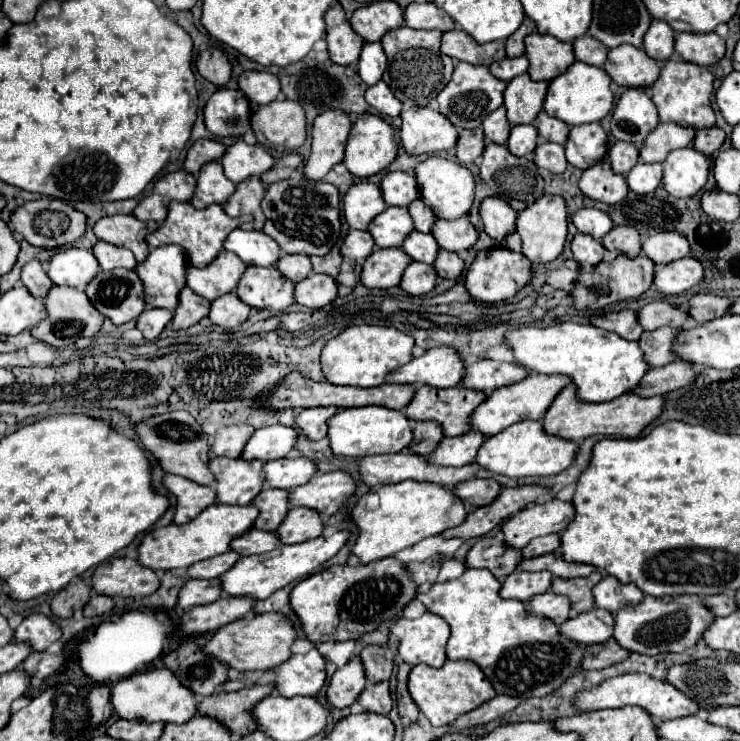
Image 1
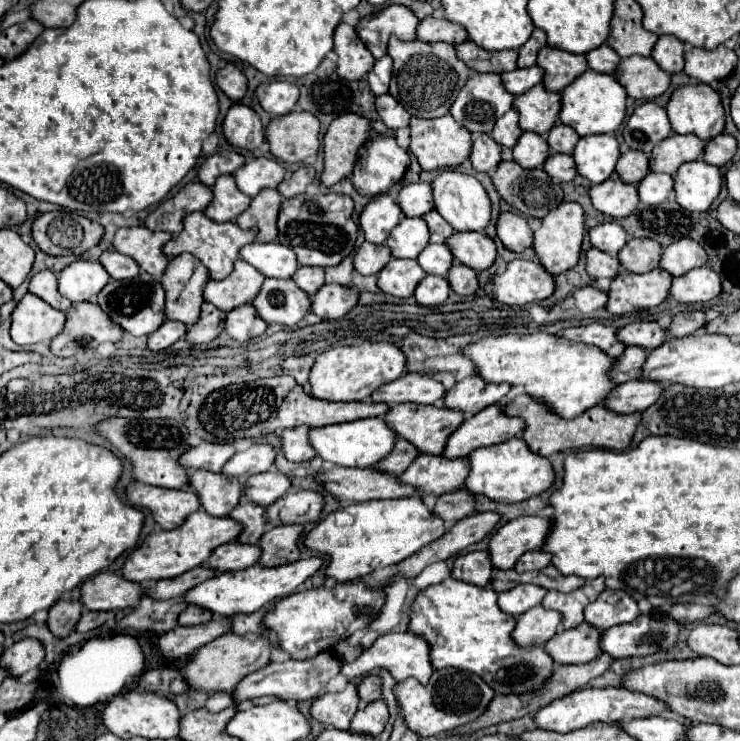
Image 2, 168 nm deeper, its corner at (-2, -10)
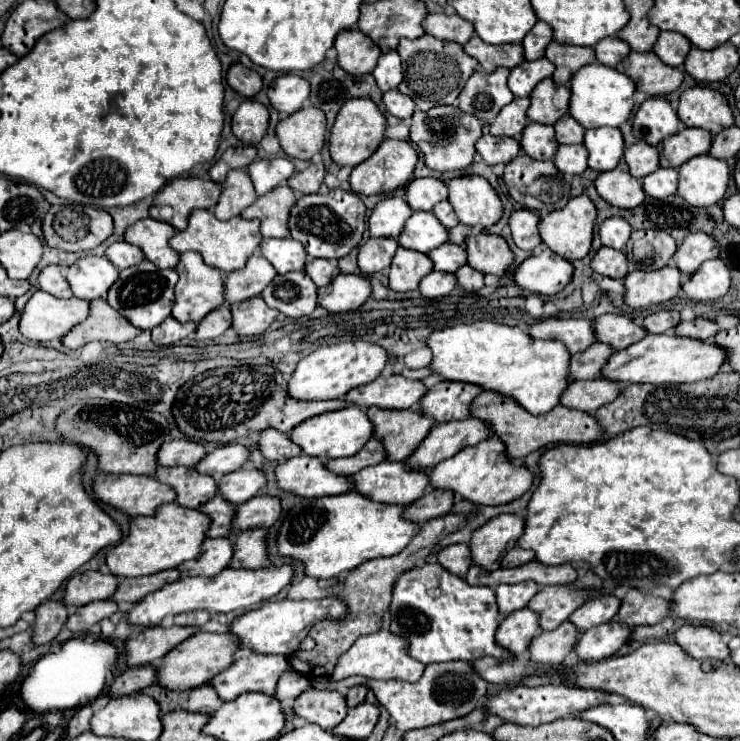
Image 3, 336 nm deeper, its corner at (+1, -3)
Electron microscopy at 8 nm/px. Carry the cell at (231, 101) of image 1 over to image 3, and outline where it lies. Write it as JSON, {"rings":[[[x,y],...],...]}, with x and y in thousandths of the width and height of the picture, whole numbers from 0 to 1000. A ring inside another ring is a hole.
{"rings":[[[331,134],[312,158],[312,174],[331,196],[350,196],[364,169],[364,150],[345,134]]]}

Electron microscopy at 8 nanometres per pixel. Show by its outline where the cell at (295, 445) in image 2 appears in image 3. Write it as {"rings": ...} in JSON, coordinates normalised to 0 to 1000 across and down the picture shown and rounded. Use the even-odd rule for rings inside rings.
{"rings":[[[358,579],[353,584],[350,606],[364,622],[382,622],[382,619],[393,619],[393,617],[401,617],[409,611],[409,609],[404,609],[404,601],[393,598],[388,584],[380,584],[372,579]]]}

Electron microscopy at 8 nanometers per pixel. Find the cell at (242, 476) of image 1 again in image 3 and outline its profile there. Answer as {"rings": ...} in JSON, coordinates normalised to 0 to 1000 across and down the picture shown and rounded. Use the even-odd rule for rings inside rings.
{"rings":[[[247,628],[239,630],[215,630],[212,646],[231,655],[239,663],[239,679],[255,687],[269,687],[285,676],[293,665],[293,652],[285,641],[272,641],[264,633]]]}

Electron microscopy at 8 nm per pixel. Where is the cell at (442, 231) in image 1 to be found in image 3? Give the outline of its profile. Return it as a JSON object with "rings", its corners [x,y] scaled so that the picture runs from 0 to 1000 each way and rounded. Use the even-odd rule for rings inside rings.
{"rings":[[[650,314],[645,320],[634,317],[628,323],[631,355],[650,368],[666,368],[677,374],[693,352],[693,341],[680,320]]]}

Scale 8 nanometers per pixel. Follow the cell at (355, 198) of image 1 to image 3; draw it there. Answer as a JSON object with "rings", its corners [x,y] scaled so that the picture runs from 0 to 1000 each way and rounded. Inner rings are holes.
{"rings":[[[539,263],[515,269],[499,290],[501,320],[536,320],[555,287],[555,279]]]}

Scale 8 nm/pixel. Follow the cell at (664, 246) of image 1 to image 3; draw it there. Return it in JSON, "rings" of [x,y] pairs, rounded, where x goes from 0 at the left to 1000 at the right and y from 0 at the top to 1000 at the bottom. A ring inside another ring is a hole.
{"rings":[[[931,314],[909,344],[909,355],[923,371],[934,371],[950,352],[966,350],[972,344],[972,331],[964,320],[953,314]]]}

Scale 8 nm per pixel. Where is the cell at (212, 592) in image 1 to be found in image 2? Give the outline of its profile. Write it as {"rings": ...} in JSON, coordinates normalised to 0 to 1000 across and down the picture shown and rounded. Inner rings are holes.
{"rings":[[[254,818],[243,834],[241,842],[243,845],[265,845],[265,842],[278,842],[286,837],[286,829],[281,823],[268,823],[268,818]]]}

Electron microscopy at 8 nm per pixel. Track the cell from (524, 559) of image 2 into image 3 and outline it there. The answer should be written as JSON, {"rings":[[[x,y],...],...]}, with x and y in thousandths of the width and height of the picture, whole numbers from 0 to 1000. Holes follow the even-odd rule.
{"rings":[[[693,738],[680,754],[677,754],[677,765],[701,765],[707,760],[715,760],[723,754],[720,744],[712,744],[707,738]]]}

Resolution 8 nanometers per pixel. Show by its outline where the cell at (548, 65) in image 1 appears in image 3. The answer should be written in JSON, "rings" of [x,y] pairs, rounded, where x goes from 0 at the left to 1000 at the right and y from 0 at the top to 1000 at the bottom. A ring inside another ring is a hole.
{"rings":[[[745,55],[739,61],[736,77],[745,80],[745,85],[750,85],[750,101],[747,109],[755,115],[764,115],[772,101],[796,88],[804,85],[804,72],[801,63],[777,63],[777,61],[755,61],[750,55]]]}

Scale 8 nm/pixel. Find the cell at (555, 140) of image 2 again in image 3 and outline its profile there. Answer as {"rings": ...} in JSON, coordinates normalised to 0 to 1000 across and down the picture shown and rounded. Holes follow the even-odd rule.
{"rings":[[[764,155],[761,161],[755,161],[747,171],[750,171],[755,193],[782,193],[782,190],[764,190],[764,188],[785,188],[785,193],[788,193],[791,174],[772,155]]]}

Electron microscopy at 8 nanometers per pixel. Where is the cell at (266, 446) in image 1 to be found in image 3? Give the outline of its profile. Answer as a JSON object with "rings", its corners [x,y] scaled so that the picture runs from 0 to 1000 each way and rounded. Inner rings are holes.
{"rings":[[[309,598],[301,603],[293,603],[274,619],[264,633],[280,641],[307,641],[312,636],[326,633],[336,619],[336,603],[326,598]]]}

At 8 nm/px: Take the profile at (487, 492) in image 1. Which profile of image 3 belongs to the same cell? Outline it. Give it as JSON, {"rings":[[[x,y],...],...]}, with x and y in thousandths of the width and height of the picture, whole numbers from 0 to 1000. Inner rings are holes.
{"rings":[[[580,660],[569,673],[550,682],[547,698],[558,706],[574,706],[580,700],[604,695],[612,684],[612,668],[609,663],[588,663]]]}

